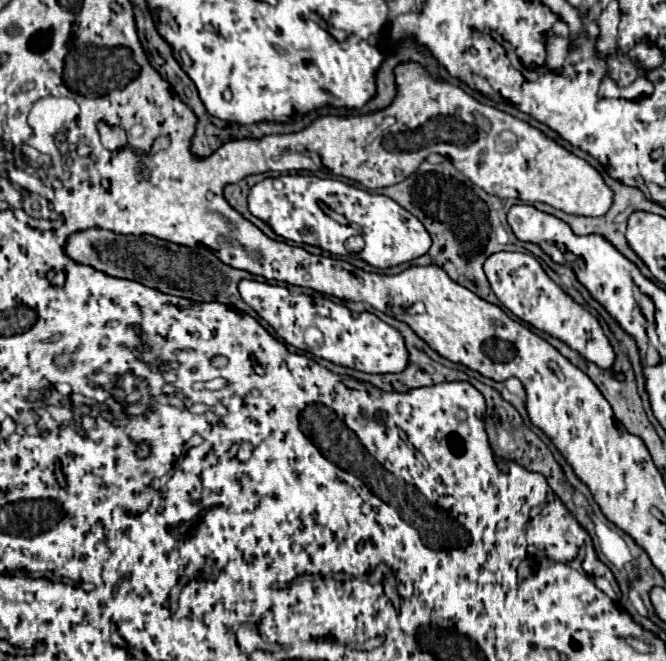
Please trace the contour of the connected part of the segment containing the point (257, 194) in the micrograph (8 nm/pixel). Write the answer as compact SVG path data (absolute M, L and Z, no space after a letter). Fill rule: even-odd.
M281 174L277 178L265 178L251 186L249 196L249 212L259 220L267 222L277 236L295 244L311 244L335 256L347 256L345 240L351 236L363 236L365 248L357 254L357 258L365 260L375 268L389 268L409 260L423 256L429 246L431 238L425 226L401 208L397 202L383 194L371 194L367 190L355 188L341 180L333 178L317 178L317 176L303 176L303 174ZM325 204L329 210L345 216L351 224L357 226L343 226L331 216L327 216L321 208Z

